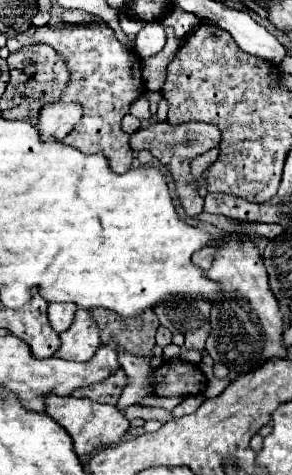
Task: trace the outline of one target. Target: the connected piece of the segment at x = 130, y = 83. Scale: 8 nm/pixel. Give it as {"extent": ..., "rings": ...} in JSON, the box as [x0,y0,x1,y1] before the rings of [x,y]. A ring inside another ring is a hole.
{"extent":[35,25,143,173],"rings":[[[79,25],[79,27],[39,27],[35,31],[35,43],[51,45],[61,61],[67,65],[71,79],[65,85],[61,99],[63,103],[79,103],[83,107],[81,121],[63,139],[65,145],[73,145],[83,153],[103,153],[113,173],[125,173],[133,165],[133,151],[129,147],[129,135],[121,129],[121,119],[129,113],[133,101],[143,91],[141,61],[135,53],[125,49],[105,25]]]}

